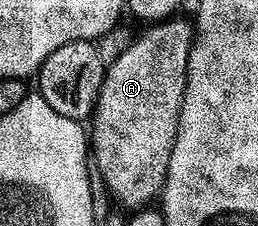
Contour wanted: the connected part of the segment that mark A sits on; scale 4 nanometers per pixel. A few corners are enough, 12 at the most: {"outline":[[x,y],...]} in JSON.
{"outline":[[173,16],[107,63],[90,118],[109,195],[147,207],[194,39]]}

